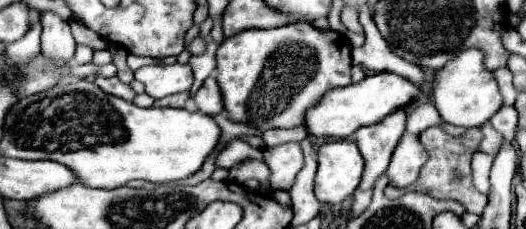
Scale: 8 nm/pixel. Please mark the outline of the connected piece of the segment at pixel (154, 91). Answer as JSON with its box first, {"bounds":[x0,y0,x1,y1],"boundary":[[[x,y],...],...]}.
{"bounds":[134,65,192,99],"boundary":[[[148,65],[134,73],[144,83],[146,93],[154,99],[162,99],[192,87],[192,69],[188,65]]]}

